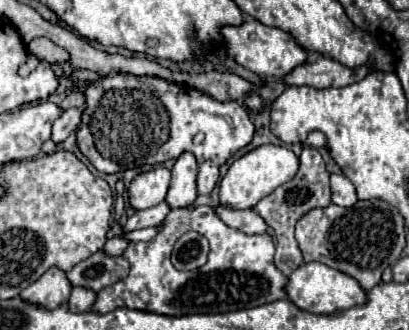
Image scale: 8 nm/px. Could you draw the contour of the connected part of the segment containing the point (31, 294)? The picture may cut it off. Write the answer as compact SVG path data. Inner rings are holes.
M49 268L37 282L29 284L21 290L19 298L33 306L41 306L43 310L55 310L63 300L71 294L71 284L59 268Z

